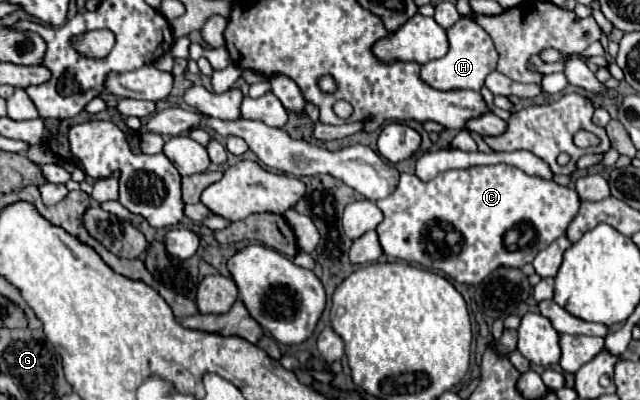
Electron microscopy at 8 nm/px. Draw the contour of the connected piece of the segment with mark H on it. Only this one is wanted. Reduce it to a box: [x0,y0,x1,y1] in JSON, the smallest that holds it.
[421,18,499,90]

